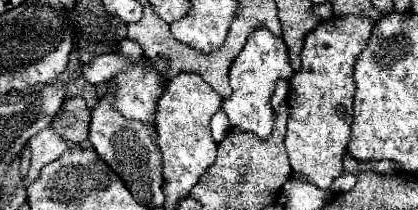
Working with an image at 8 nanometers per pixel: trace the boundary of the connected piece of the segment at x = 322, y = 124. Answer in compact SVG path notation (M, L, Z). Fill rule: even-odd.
M332 16L320 22L308 36L302 48L302 68L290 78L290 104L286 152L294 174L304 176L310 184L330 192L332 182L342 174L342 158L350 142L352 102L356 84L352 78L354 62L366 48L374 20L370 16Z

